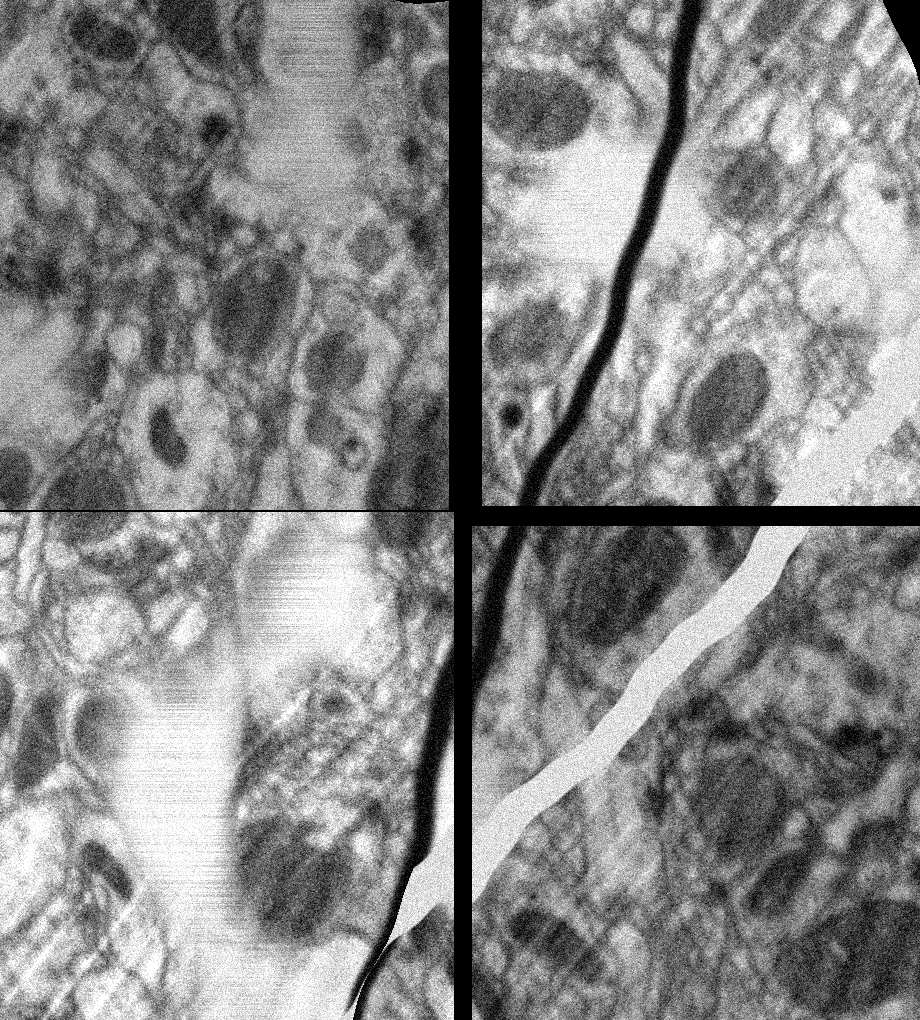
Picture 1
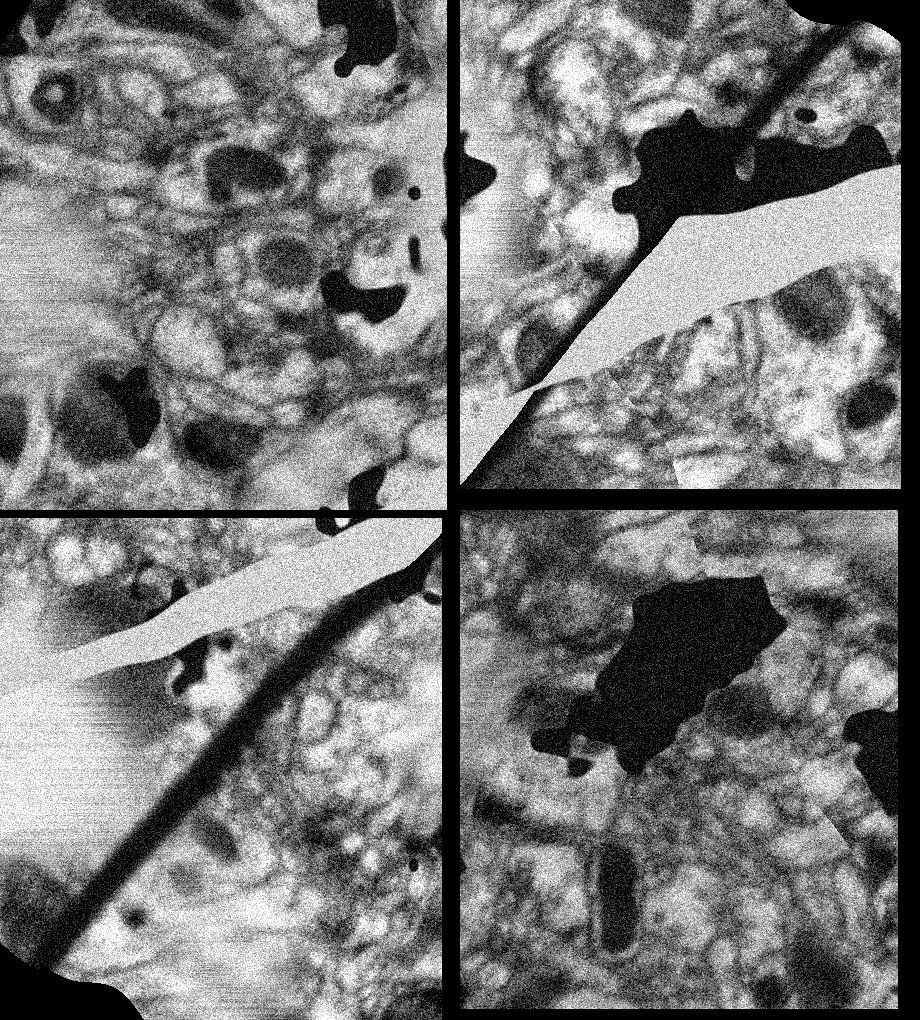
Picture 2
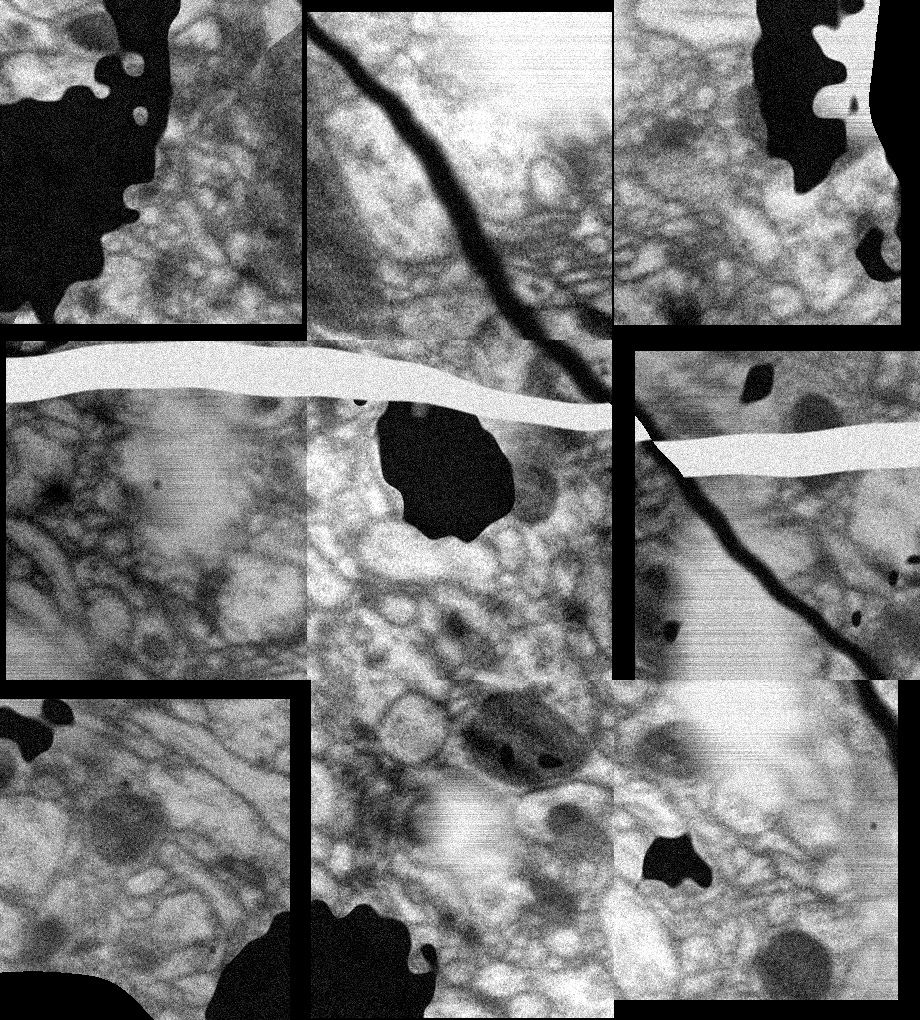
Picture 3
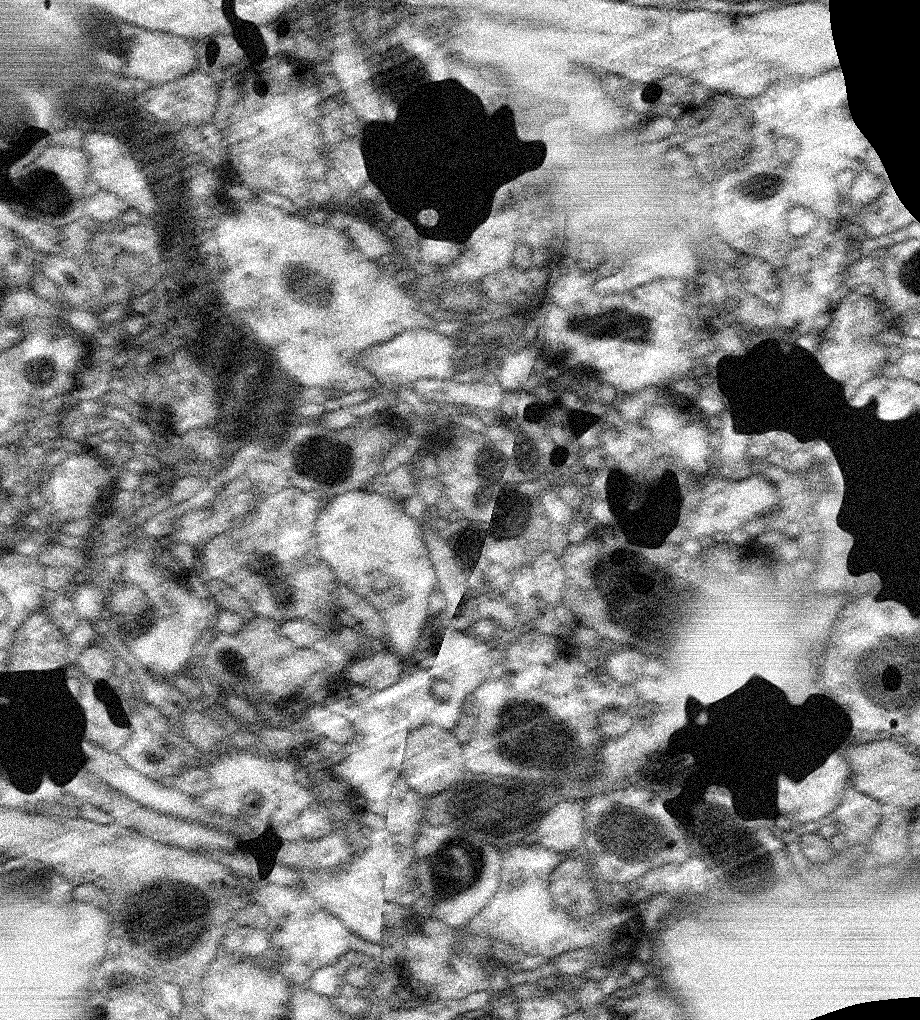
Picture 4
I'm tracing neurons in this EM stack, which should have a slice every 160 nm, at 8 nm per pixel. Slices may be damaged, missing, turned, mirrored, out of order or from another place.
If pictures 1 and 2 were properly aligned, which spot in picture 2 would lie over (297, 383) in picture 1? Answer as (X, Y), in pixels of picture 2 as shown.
(507, 321)

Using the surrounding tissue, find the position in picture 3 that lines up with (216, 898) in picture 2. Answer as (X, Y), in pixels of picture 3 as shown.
(810, 393)

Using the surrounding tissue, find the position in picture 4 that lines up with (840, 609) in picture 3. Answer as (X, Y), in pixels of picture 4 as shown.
(825, 537)

